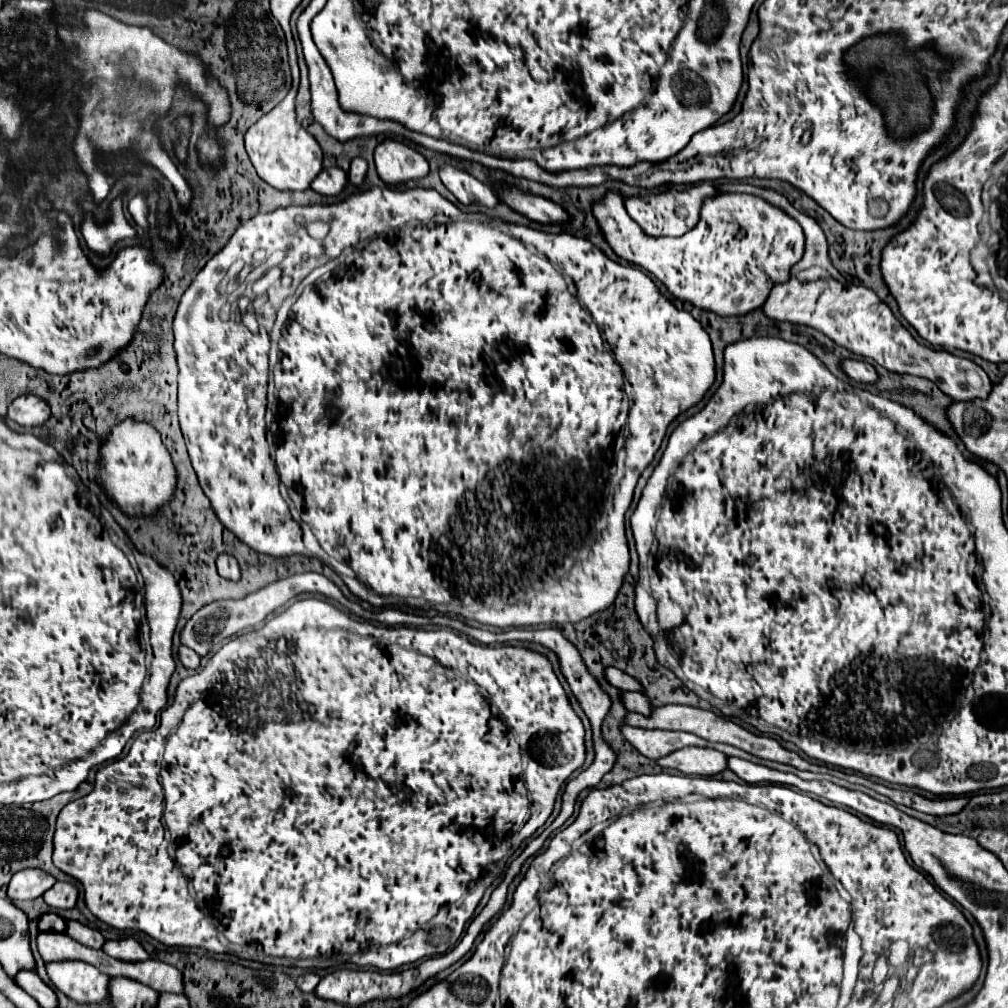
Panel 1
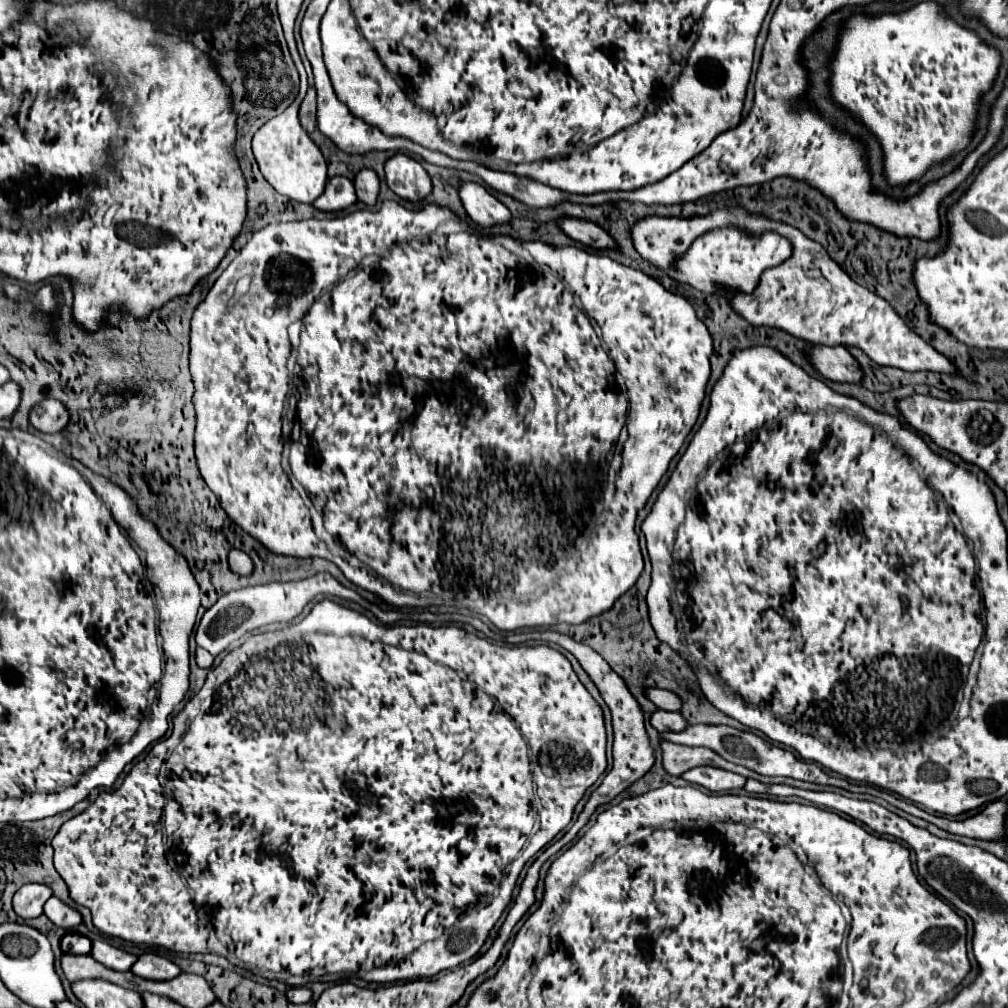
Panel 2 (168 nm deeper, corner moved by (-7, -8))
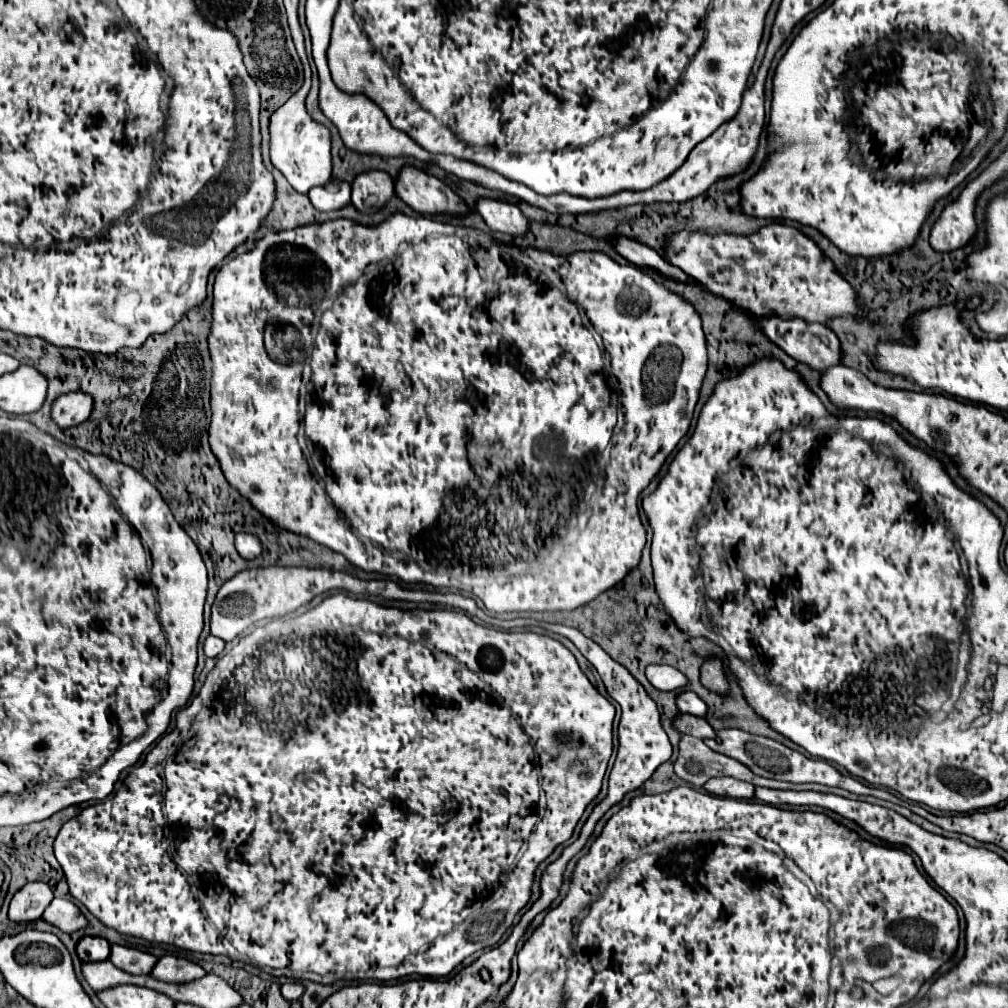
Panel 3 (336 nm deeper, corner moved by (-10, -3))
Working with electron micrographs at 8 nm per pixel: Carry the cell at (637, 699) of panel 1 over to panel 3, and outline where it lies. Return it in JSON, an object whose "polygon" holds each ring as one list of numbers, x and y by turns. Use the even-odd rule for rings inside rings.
{"polygon":[[679,712,673,718,673,728,677,728,681,734,691,734,695,738,709,738,715,734,715,730,707,724,705,718,693,716,693,714,683,714,683,712]]}

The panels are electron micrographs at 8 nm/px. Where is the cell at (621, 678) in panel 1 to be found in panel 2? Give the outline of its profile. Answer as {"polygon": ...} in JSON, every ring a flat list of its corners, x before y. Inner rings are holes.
{"polygon":[[650,689,646,695,652,703,656,703,658,709,664,709,664,711,680,711,682,709,680,697,666,689]]}

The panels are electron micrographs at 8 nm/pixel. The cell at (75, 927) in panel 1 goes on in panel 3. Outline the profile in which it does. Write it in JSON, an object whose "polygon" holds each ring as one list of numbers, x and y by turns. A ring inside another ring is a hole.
{"polygon":[[113,944,111,946,111,954,109,954,109,960,129,972,129,974,149,974,153,964,157,962,157,958,153,954,147,954,147,952,141,952,137,948,127,948,127,946,119,946,119,944]]}

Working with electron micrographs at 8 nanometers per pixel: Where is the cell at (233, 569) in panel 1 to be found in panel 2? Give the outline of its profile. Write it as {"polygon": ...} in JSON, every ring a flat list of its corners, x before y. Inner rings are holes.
{"polygon":[[232,549,230,551,228,563,230,563,230,569,234,573,238,573,238,575,250,575,252,573,252,559,240,549]]}

